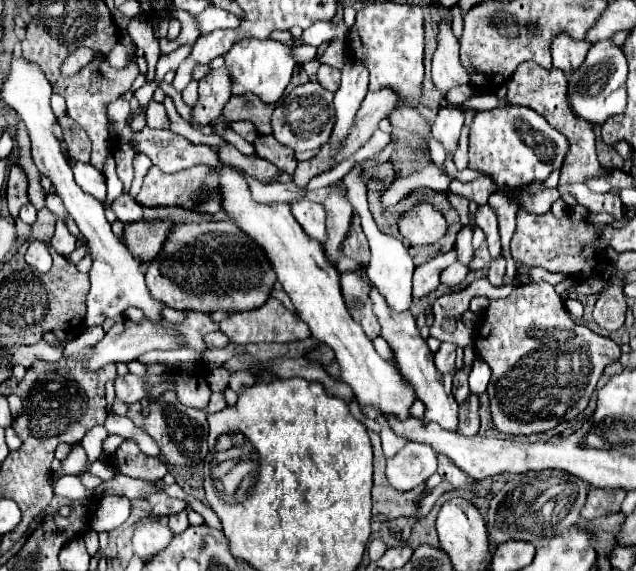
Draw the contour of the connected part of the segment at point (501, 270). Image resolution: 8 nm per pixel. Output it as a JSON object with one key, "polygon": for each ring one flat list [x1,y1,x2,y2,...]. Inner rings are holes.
{"polygon":[[501,257,501,259,497,259,497,261,491,263,489,273,487,273,487,279,489,279,491,285,501,287,503,285,503,277,505,277,505,259]]}

